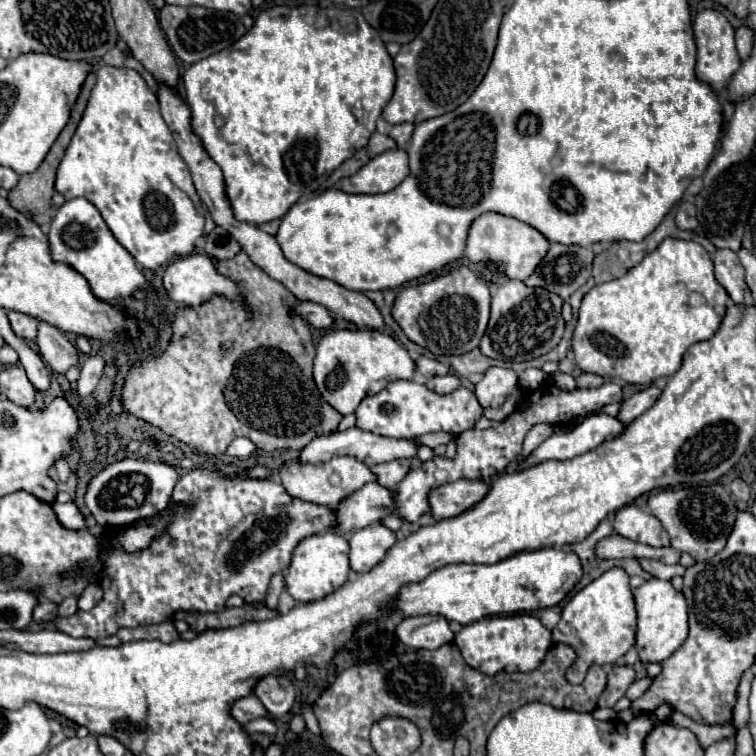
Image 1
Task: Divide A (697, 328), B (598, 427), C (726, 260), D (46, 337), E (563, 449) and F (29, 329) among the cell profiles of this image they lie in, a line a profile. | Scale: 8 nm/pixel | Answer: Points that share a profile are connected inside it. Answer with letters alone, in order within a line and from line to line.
A
B E
C
D
F

